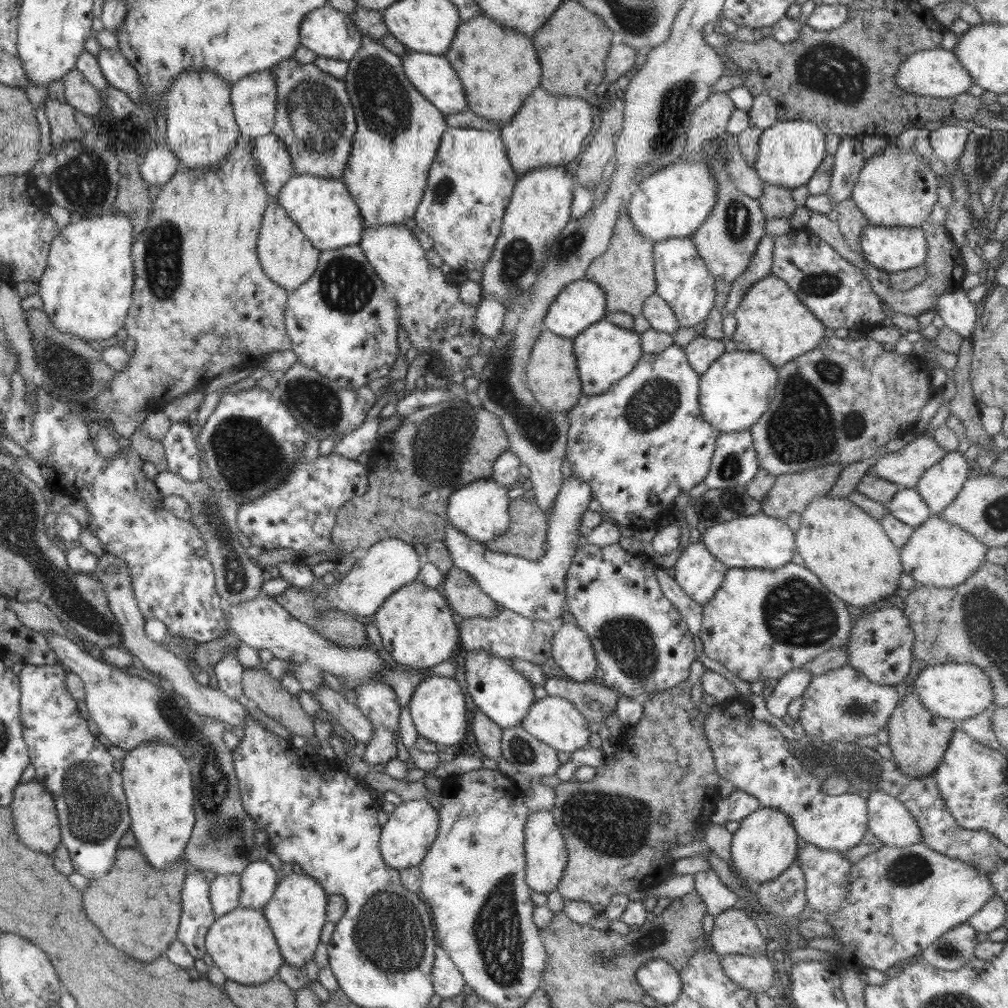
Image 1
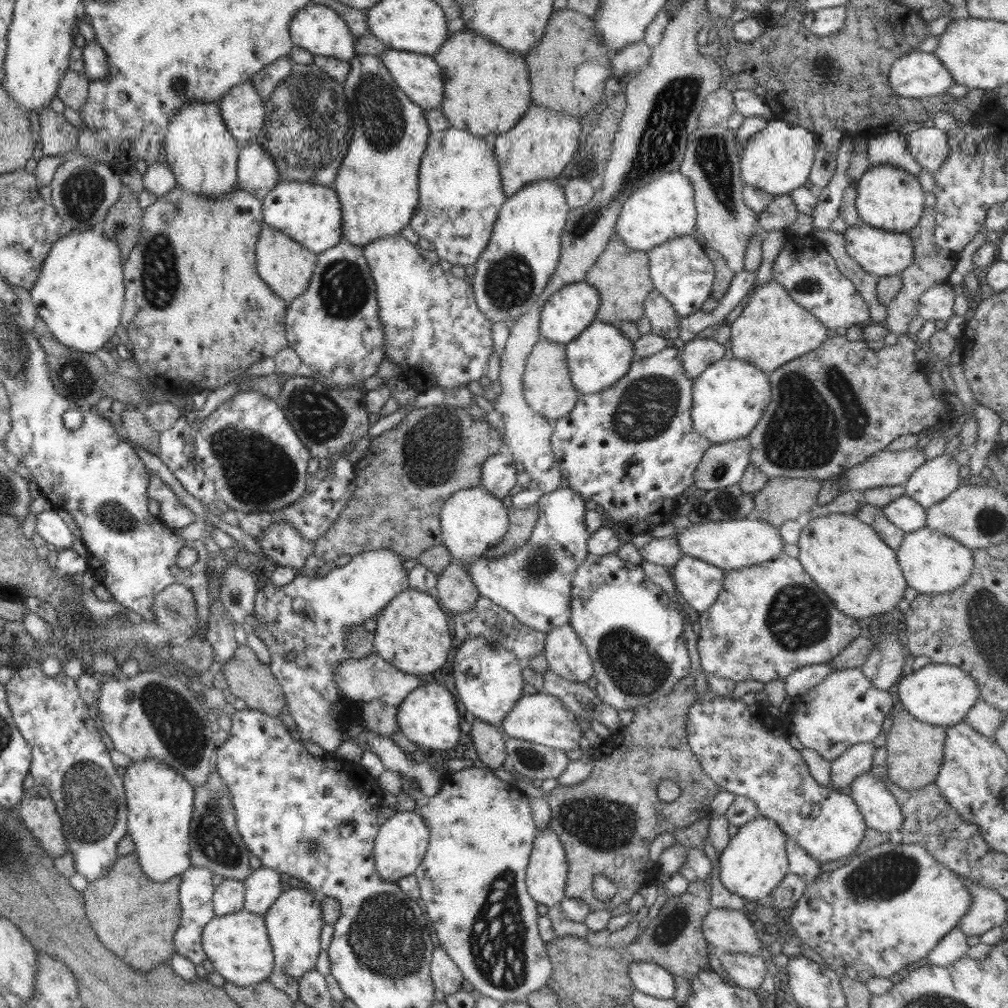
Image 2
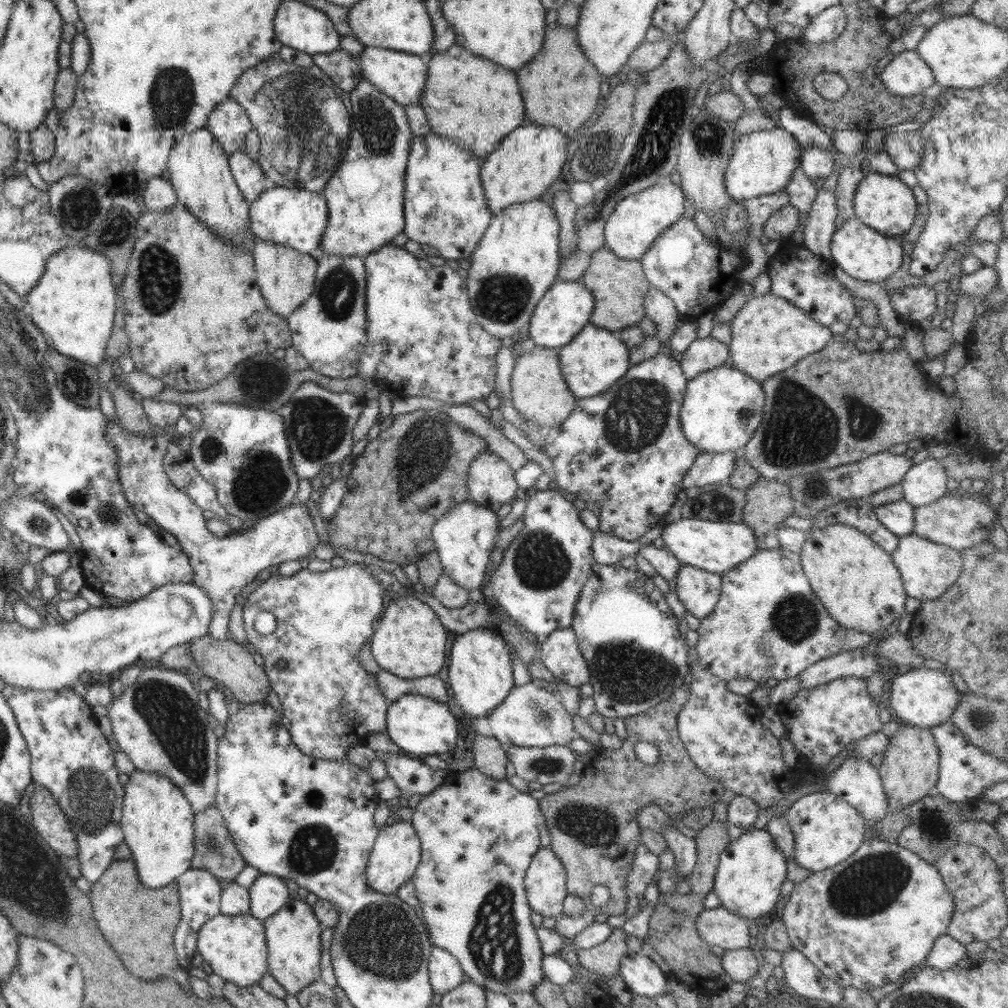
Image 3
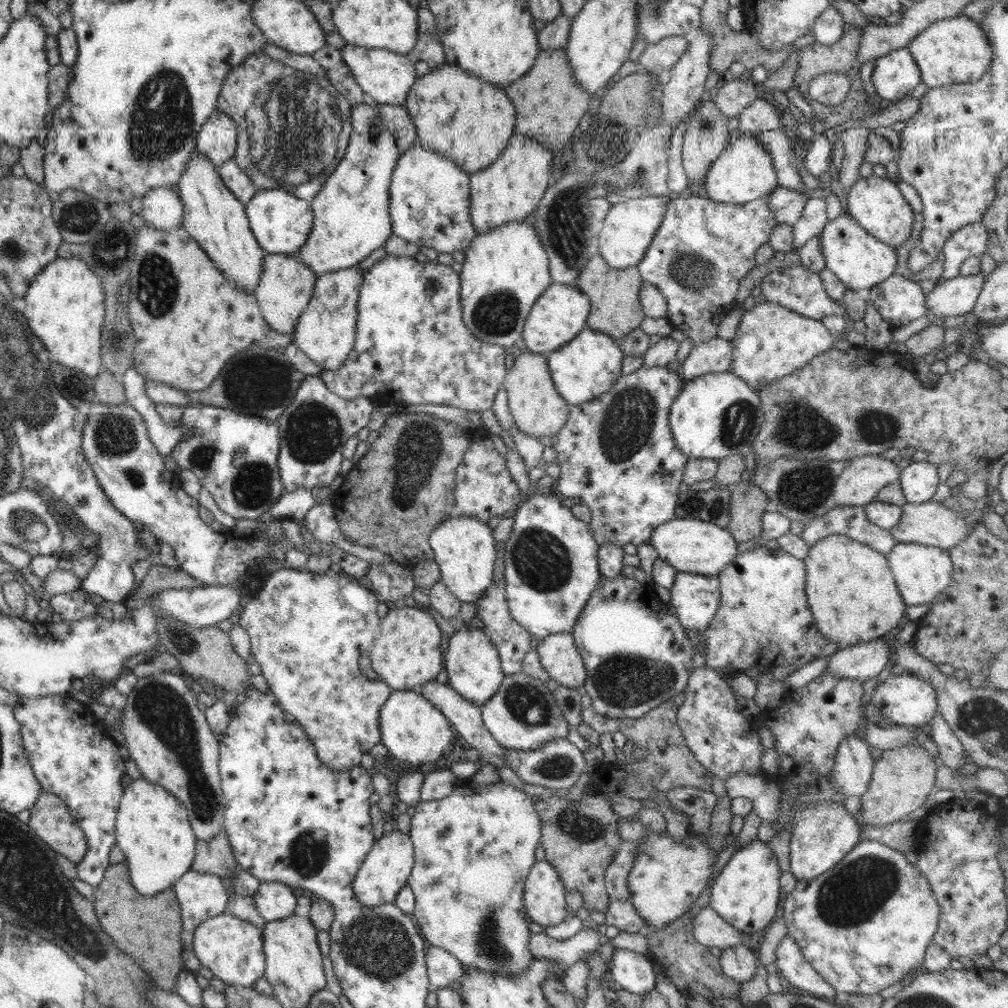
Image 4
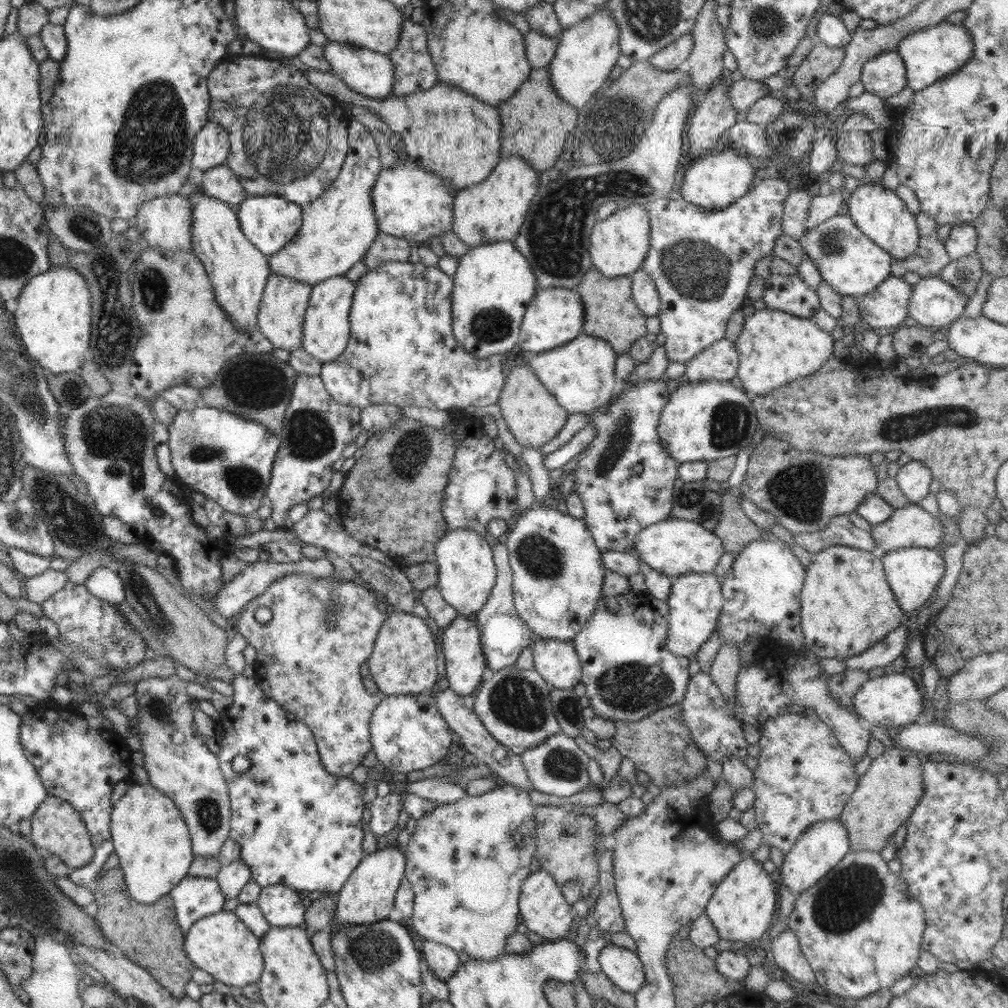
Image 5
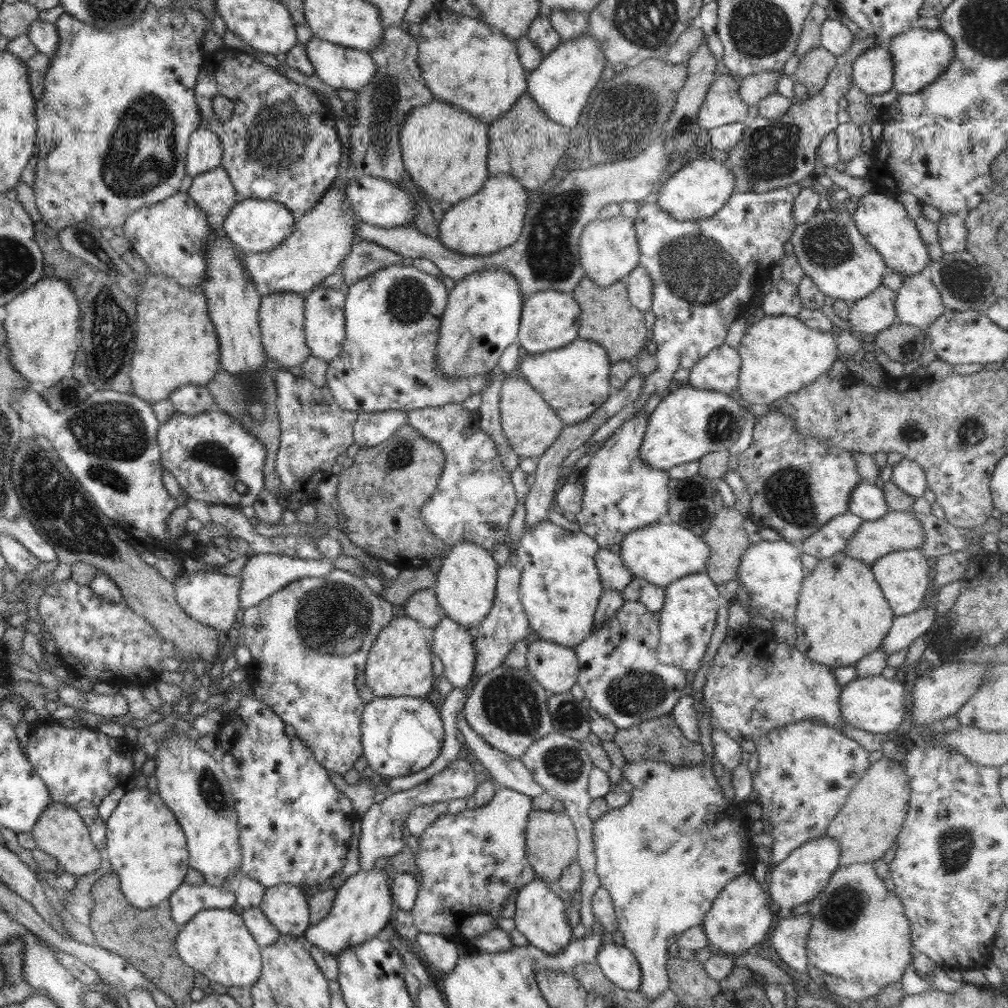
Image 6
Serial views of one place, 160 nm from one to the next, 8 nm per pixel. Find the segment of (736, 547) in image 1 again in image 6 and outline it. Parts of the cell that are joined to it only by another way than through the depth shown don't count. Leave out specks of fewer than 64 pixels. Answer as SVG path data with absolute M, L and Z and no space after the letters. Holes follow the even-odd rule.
M669 521L632 531L616 550L632 577L664 587L680 577L703 573L710 558L710 547L704 543L702 536Z

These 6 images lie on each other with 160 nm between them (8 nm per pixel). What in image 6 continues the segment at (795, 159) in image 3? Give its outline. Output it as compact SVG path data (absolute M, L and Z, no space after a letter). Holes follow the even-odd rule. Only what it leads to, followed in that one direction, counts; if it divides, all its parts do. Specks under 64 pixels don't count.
M692 160L692 164L682 166L674 176L664 180L656 191L658 206L672 218L679 220L696 220L710 218L716 214L732 194L736 193L736 183L732 171L724 160Z

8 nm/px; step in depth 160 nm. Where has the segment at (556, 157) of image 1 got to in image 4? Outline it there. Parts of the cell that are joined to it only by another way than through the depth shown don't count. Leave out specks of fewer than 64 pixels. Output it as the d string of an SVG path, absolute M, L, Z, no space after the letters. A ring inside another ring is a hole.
M514 133L508 146L490 166L470 174L470 218L477 235L507 222L523 222L531 218L552 184L553 154L535 138Z

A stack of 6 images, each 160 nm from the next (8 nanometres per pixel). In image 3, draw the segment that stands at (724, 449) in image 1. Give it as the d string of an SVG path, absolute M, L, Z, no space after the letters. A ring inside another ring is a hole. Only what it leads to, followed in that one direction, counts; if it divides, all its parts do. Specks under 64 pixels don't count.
M730 451L724 453L702 452L694 461L694 464L684 475L683 486L706 486L706 484L727 484L735 469L735 458L738 452Z

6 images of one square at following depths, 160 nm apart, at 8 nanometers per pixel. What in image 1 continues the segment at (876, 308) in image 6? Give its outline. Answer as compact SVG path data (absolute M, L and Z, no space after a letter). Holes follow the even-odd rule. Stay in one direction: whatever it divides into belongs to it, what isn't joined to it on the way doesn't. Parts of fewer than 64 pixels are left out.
M964 290L945 291L938 297L935 310L947 328L954 330L964 339L971 337L978 315L975 303L968 299Z

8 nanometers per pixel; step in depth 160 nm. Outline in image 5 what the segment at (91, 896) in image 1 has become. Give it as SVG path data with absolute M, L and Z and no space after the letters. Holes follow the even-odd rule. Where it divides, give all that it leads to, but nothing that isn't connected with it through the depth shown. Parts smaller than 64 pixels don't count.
M119 866L111 868L106 874L98 878L98 881L93 886L93 894L95 903L98 906L96 920L101 928L101 932L104 932L103 936L108 938L111 944L116 944L124 952L126 958L129 958L143 969L150 969L156 980L176 998L187 996L185 986L191 980L195 966L183 949L185 936L177 923L172 897L166 894L152 904L136 902L128 892L123 870Z

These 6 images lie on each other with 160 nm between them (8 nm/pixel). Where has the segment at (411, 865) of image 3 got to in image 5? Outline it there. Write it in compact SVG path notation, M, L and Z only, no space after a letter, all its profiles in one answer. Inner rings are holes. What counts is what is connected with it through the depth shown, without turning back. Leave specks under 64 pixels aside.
M394 841L384 849L379 849L370 855L366 854L342 888L334 894L335 919L332 923L358 926L386 920L394 906L396 891L405 878L405 870L406 857Z

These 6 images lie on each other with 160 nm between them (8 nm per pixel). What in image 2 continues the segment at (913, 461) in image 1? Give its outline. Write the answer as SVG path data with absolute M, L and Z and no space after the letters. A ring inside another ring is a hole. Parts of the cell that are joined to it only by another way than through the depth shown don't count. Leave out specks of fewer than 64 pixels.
M917 447L899 451L880 450L841 474L840 493L904 485L916 468L926 461L923 449Z

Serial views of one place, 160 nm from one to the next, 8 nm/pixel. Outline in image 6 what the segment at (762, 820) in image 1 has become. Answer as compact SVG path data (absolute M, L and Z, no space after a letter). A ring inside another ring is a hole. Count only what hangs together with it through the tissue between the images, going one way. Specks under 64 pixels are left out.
M749 869L749 872L728 882L711 904L702 925L708 942L716 953L733 956L749 950L763 950L774 916L770 911L768 896L760 884L752 875L752 869Z

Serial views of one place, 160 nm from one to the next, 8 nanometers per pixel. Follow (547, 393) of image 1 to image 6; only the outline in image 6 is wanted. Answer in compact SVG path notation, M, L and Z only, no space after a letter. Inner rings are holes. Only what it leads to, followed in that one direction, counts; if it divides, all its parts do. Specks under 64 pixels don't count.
M508 376L504 380L501 386L499 411L504 436L520 458L536 459L542 456L564 428L557 411L542 398L539 392L530 386L524 377Z

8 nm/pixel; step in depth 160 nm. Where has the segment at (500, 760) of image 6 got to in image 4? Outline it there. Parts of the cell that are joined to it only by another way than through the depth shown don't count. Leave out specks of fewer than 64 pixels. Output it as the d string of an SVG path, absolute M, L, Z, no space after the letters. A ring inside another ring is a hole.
M436 680L420 686L418 692L443 713L462 743L479 753L490 752L505 759L505 749L484 726L480 706L461 697L450 685Z

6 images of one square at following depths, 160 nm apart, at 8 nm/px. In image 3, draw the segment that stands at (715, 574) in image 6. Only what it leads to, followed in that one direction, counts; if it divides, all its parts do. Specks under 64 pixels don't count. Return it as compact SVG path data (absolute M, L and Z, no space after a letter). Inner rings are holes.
M760 475L744 493L747 501L741 522L754 531L758 540L778 530L784 519L795 514L797 504L790 496L786 481Z

